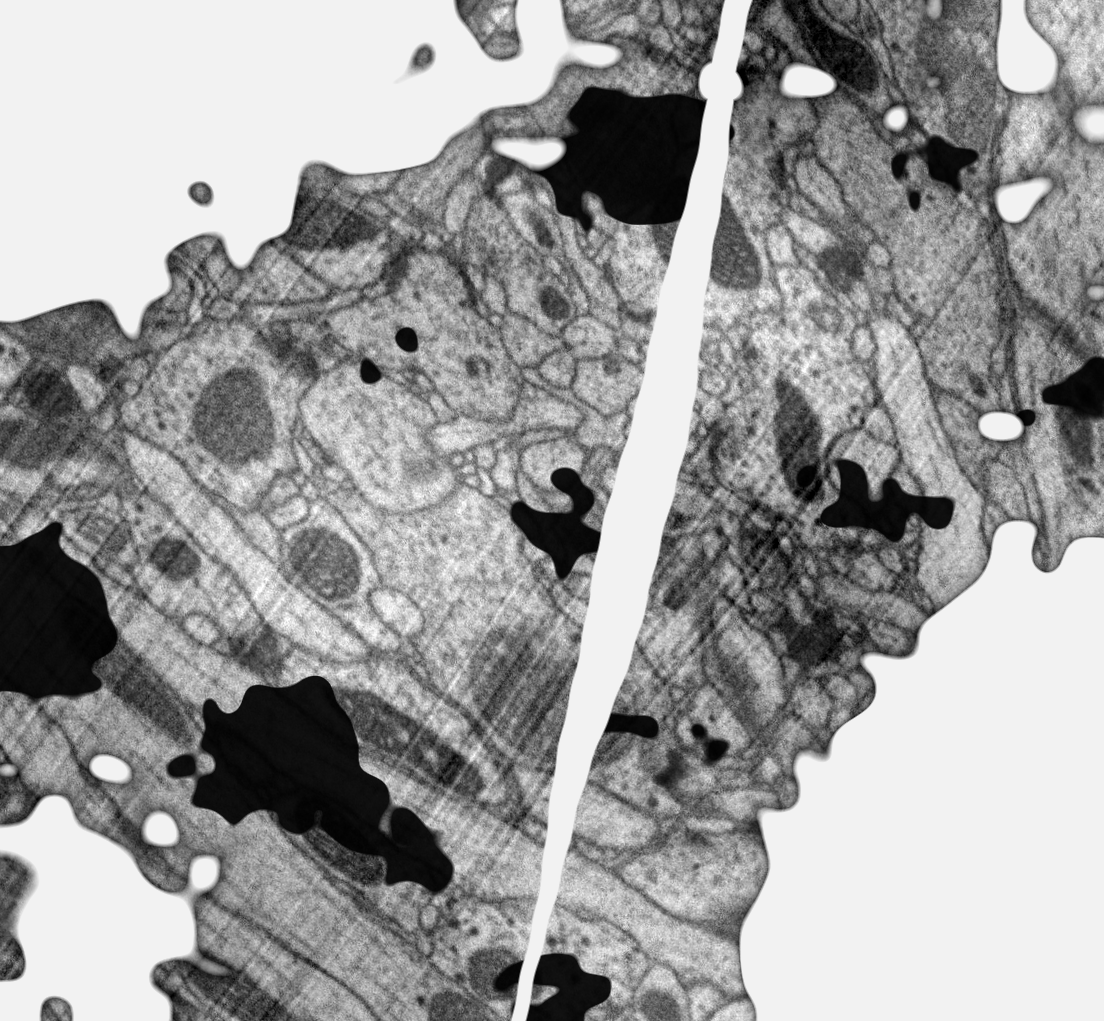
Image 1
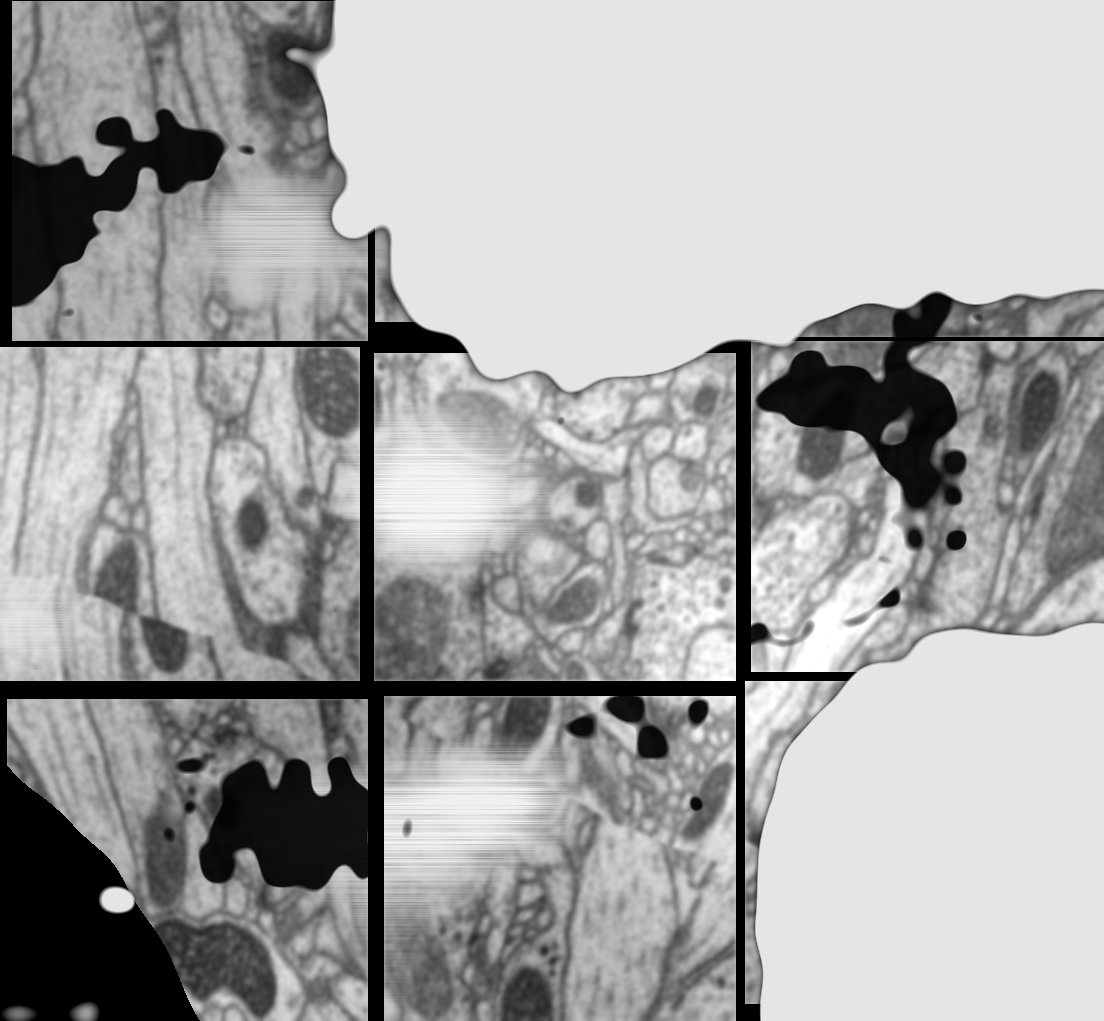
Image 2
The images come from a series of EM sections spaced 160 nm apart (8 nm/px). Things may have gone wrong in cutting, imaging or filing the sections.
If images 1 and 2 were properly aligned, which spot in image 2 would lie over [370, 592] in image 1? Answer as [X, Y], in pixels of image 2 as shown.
[345, 449]

